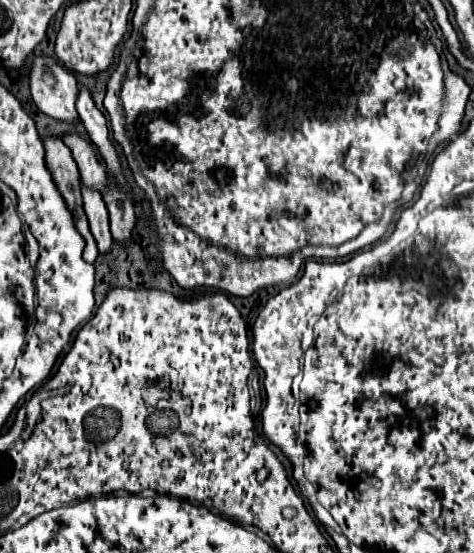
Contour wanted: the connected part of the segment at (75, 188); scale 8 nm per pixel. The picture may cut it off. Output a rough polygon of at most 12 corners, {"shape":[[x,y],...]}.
{"shape":[[43,139],[45,161],[85,239],[83,259],[99,251],[79,191],[79,169],[63,139]]}

